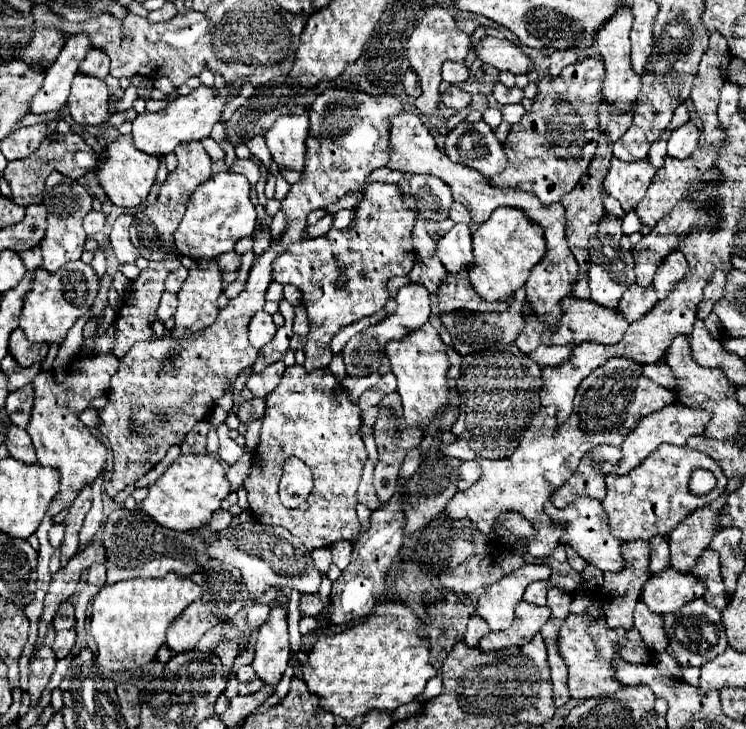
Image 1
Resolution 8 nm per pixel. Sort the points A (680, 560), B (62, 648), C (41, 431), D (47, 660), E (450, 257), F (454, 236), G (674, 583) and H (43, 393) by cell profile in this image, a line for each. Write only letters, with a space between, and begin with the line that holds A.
A
B
C H
D
E F
G

